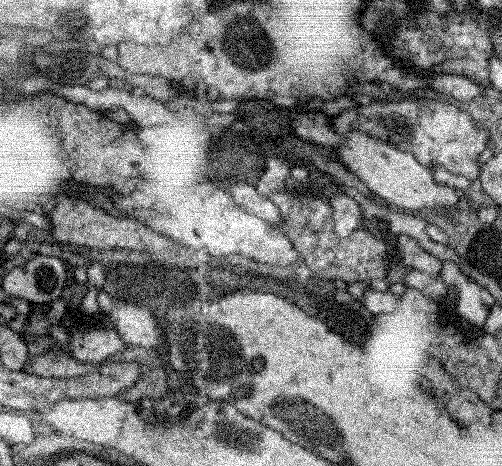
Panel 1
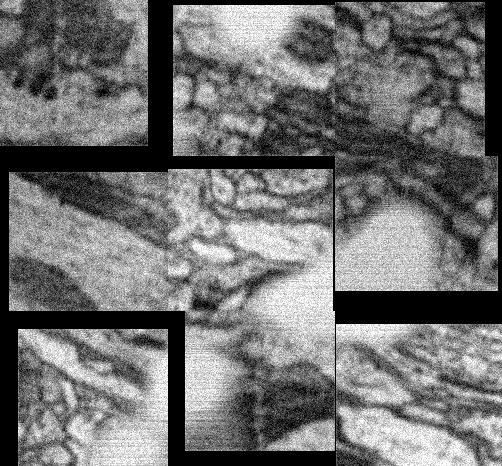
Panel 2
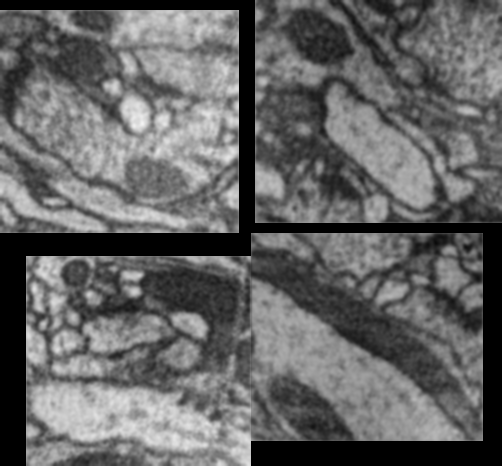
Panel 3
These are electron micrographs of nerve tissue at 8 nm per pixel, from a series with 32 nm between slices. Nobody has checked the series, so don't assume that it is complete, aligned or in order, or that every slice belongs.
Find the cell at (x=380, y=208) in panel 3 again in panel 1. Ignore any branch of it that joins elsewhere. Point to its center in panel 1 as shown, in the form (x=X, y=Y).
(x=347, y=213)

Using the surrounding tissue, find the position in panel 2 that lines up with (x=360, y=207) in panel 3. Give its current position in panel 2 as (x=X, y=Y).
(x=363, y=28)

